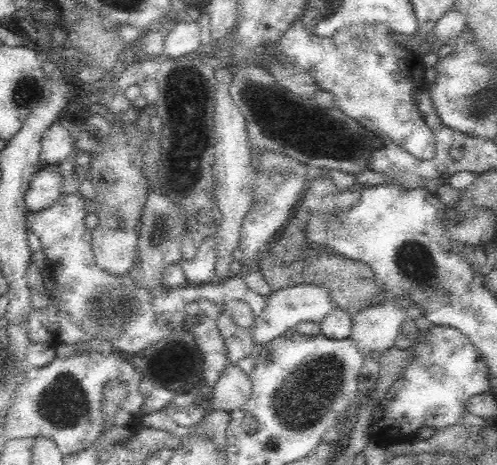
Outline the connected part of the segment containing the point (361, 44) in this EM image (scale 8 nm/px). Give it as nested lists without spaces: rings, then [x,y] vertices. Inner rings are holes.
[[[296,18],[275,46],[285,54],[287,62],[313,74],[318,88],[333,95],[334,108],[339,108],[347,116],[359,121],[361,126],[390,138],[415,158],[430,159],[435,152],[436,142],[417,101],[419,90],[427,86],[424,79],[427,67],[419,50],[413,51],[395,42],[391,28],[385,23],[349,23],[336,31],[331,37],[319,37],[314,33],[311,35],[301,23],[301,18]]]

